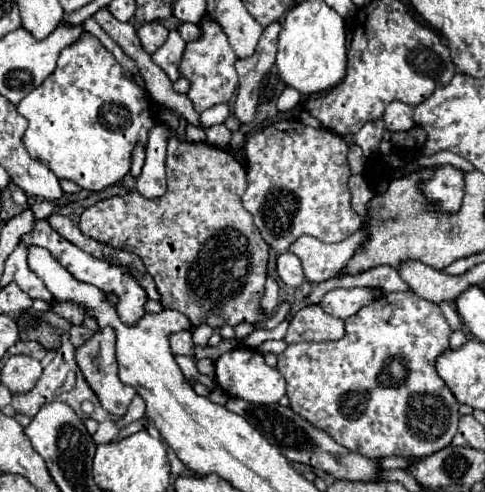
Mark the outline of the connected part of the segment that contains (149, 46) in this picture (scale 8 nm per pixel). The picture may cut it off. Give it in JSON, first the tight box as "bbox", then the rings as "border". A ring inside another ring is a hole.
{"bbox":[137,23,169,53],"border":[[[145,23],[141,25],[141,29],[137,31],[137,37],[141,41],[141,47],[147,51],[147,53],[155,53],[167,39],[169,31],[161,25],[161,23]]]}

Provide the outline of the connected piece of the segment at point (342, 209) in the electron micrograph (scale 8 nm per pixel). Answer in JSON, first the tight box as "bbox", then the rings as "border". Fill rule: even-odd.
{"bbox":[243,119,361,255],"border":[[[295,119],[277,121],[249,135],[245,143],[249,187],[243,207],[253,215],[261,237],[277,255],[287,253],[301,235],[337,243],[361,227],[361,219],[351,207],[347,153],[349,145],[341,135],[307,127]]]}

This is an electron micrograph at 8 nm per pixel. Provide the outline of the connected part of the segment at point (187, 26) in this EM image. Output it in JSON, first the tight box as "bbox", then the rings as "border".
{"bbox":[177,23,199,41],"border":[[[183,23],[183,25],[179,25],[177,27],[177,31],[181,33],[181,37],[185,39],[185,41],[193,41],[193,39],[197,39],[199,37],[199,25],[195,25],[195,23]]]}

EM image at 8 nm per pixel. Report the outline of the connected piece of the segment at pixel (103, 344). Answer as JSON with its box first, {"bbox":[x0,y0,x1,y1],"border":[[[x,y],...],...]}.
{"bbox":[77,329,135,417],"border":[[[99,329],[83,347],[77,349],[77,363],[85,375],[85,379],[89,381],[91,389],[97,393],[101,405],[117,415],[123,417],[127,413],[127,407],[131,403],[131,399],[135,397],[135,389],[127,387],[125,383],[121,383],[119,375],[117,375],[117,359],[115,359],[115,333],[113,329]]]}

